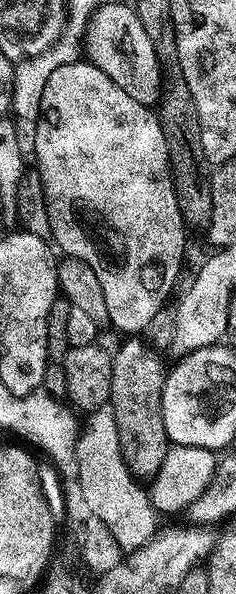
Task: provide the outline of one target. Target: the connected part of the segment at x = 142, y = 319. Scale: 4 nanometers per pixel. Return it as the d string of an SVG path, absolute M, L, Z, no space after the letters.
M77 61L68 65L61 65L50 79L46 82L45 93L42 94L40 117L35 124L36 127L36 163L35 170L40 173L40 180L44 186L46 205L50 213L50 236L51 242L55 244L69 259L86 261L94 273L98 273L98 281L102 281L102 293L106 293L106 307L108 309L108 320L111 326L116 326L124 333L142 333L150 321L154 321L154 313L165 310L168 294L173 294L176 279L182 270L182 264L186 259L186 242L184 243L184 218L178 209L178 197L174 193L172 184L172 171L168 168L168 146L166 137L162 133L159 114L151 106L139 103L125 89L120 89L102 71L89 61Z

